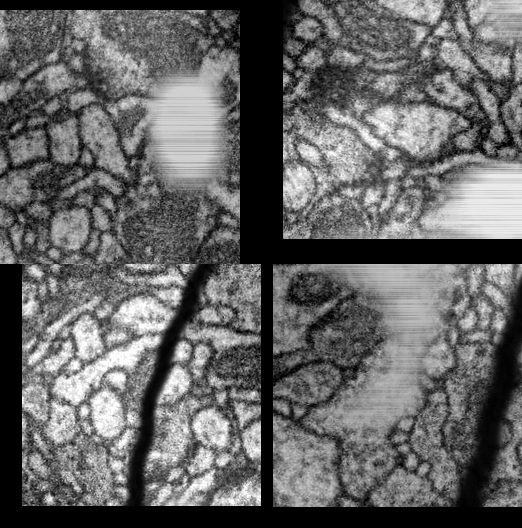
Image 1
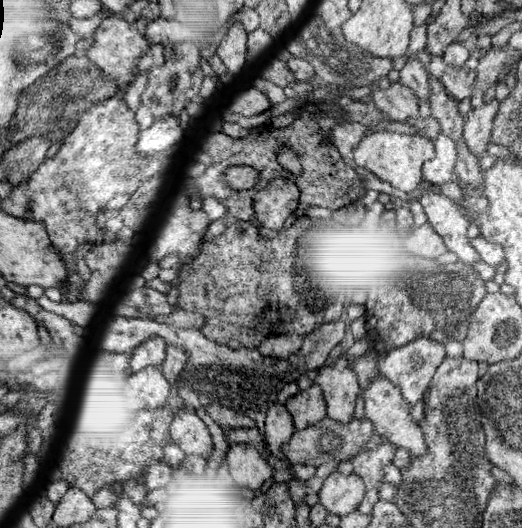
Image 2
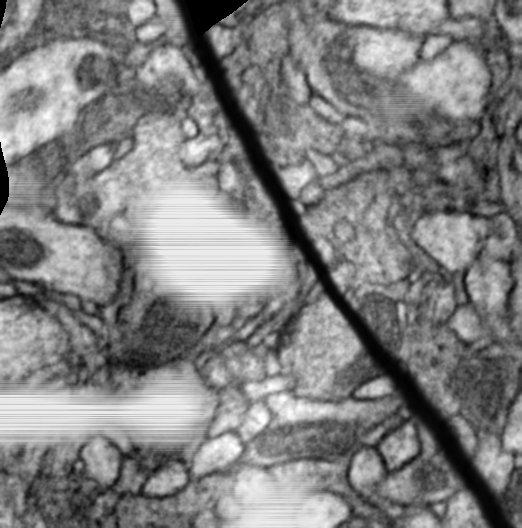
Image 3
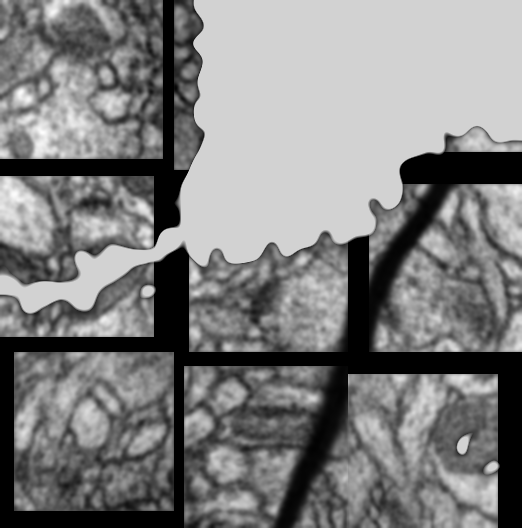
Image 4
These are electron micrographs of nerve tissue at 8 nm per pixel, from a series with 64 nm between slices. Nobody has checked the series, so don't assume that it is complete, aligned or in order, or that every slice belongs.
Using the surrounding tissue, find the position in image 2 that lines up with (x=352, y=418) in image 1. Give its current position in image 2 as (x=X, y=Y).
(x=58, y=202)

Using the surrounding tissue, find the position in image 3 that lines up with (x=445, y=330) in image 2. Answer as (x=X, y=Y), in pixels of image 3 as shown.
(x=482, y=422)

